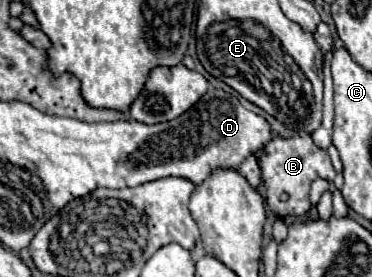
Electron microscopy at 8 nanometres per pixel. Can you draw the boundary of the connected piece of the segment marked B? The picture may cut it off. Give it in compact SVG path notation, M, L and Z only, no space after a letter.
M310 134L292 136L292 138L282 138L282 136L272 138L268 142L268 146L258 154L258 164L260 164L262 180L264 180L264 186L266 186L268 210L278 218L306 216L312 208L312 204L308 200L310 184L316 178L334 180L334 176L336 176L328 152L318 148L312 142Z

